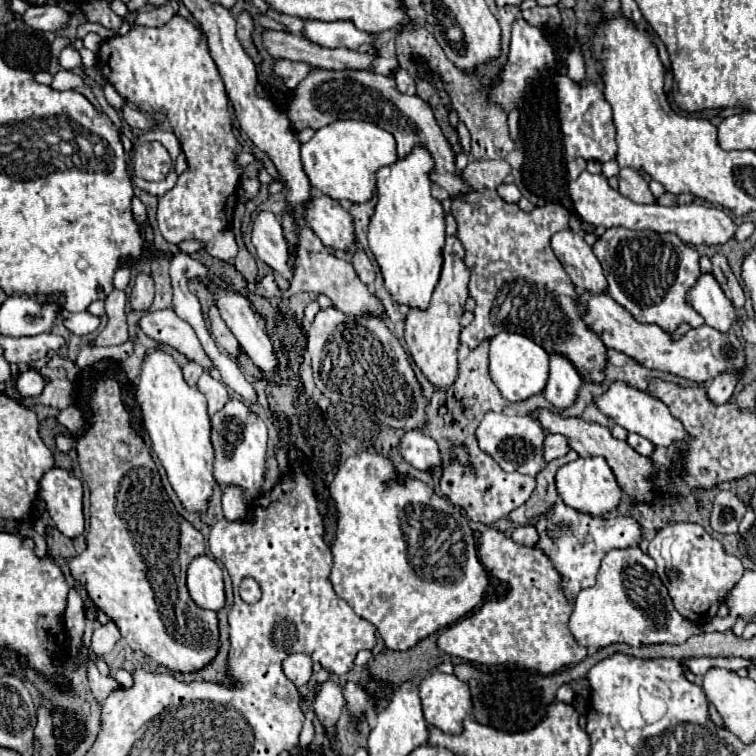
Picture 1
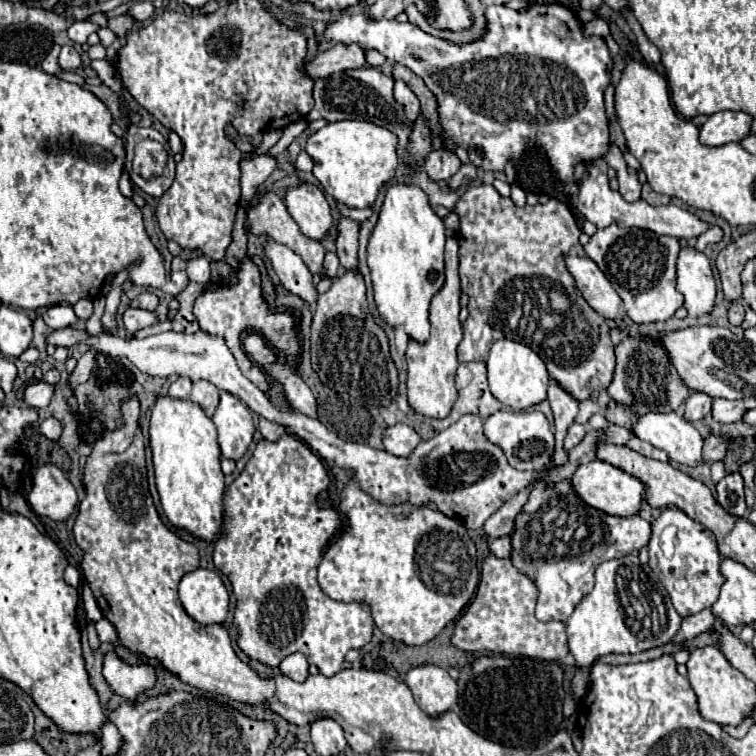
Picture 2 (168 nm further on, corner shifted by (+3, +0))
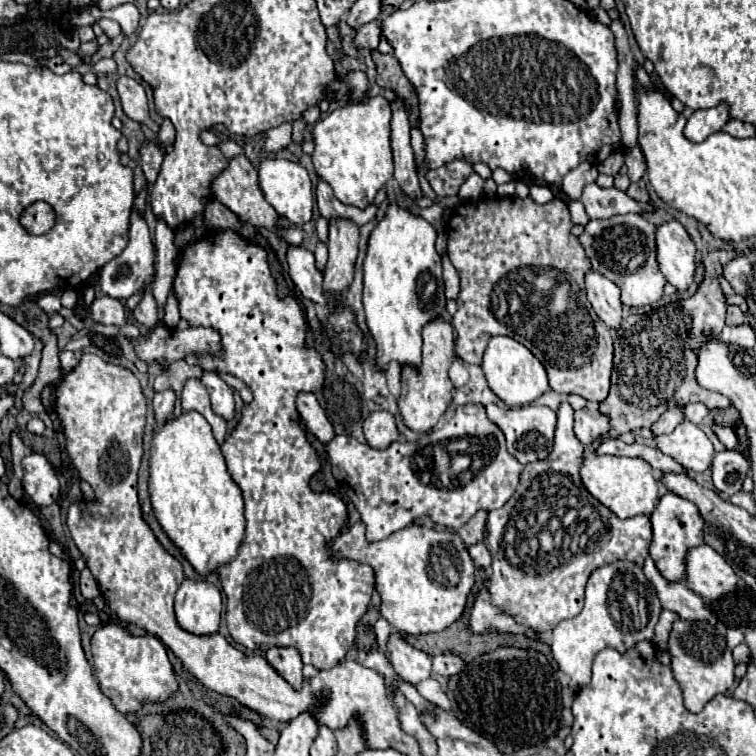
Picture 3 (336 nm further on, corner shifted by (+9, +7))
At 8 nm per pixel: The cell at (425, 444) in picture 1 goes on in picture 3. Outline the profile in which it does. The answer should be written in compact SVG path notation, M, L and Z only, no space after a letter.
M372 412L364 420L364 436L372 448L388 448L398 440L400 432L396 428L396 420L390 412Z

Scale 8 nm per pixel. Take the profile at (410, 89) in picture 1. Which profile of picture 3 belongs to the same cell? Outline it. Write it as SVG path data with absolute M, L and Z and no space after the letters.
M396 98L390 102L392 106L392 152L394 152L394 178L398 186L412 198L422 196L418 176L416 176L416 164L414 164L414 152L410 146L410 120L408 110L402 102L402 98Z

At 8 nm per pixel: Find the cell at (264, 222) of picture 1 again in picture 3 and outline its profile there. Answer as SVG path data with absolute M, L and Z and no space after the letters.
M288 248L286 262L288 262L288 274L304 298L316 304L330 302L322 294L322 272L316 270L312 252L308 252L306 248Z

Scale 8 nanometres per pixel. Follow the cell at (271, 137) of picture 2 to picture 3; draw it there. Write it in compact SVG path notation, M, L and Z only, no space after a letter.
M223 140L222 144L220 144L218 148L220 148L221 152L227 159L231 159L234 156L244 153L242 148L237 143L231 140Z

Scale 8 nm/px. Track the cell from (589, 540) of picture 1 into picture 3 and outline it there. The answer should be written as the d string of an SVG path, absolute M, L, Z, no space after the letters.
M562 400L558 408L558 422L554 432L554 448L542 462L530 462L520 474L520 484L506 506L488 514L488 538L484 544L492 552L490 594L492 604L512 614L518 624L536 628L542 634L550 634L560 620L572 618L582 610L584 586L590 572L602 564L616 560L632 560L642 566L652 542L652 528L648 516L632 516L620 520L614 512L602 506L580 480L580 456L584 446L572 432L572 406Z

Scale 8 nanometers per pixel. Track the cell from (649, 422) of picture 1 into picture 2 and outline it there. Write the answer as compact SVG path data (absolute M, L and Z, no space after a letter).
M648 413L632 425L632 431L642 441L666 451L680 465L696 467L702 463L704 439L678 413Z

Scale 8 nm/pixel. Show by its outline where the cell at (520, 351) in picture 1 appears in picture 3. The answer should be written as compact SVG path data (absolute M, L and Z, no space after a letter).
M492 336L488 348L484 352L482 370L486 374L490 390L508 406L524 406L540 398L544 392L550 390L546 370L540 360L520 342L510 336Z

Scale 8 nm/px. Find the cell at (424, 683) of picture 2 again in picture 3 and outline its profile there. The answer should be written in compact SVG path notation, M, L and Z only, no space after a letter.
M398 632L390 634L388 650L390 650L390 660L394 670L408 684L416 686L418 682L432 676L432 658L426 652L416 650L408 642L404 642Z

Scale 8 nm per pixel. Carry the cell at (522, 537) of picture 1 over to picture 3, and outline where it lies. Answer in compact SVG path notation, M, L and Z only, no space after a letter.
M478 542L478 544L470 546L470 548L468 548L468 552L470 552L472 560L474 560L476 564L480 564L482 568L490 568L490 566L492 566L492 558L490 558L490 550L486 550L486 544Z

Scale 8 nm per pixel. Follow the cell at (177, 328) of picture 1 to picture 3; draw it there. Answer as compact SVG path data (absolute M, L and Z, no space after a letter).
M110 296L96 298L92 302L92 306L88 308L88 312L92 314L92 320L100 322L100 324L114 324L114 326L124 326L126 324L124 304L116 298L110 298Z

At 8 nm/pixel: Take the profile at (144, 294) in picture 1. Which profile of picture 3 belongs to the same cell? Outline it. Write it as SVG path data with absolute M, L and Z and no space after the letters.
M146 292L146 294L142 296L142 300L140 300L138 306L134 308L132 316L136 318L136 322L144 324L146 328L154 328L154 326L156 326L156 322L158 322L158 304L156 304L152 292Z

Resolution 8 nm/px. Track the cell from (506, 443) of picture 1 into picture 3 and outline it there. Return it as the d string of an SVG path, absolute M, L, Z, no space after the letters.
M488 404L486 414L504 432L508 452L520 464L544 460L550 454L552 440L554 440L554 426L556 426L554 410L550 410L546 406L536 406L536 404L528 404L528 406L520 406L520 408L498 408L496 404Z

